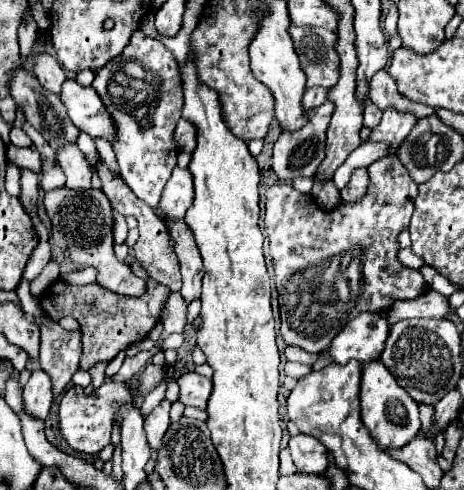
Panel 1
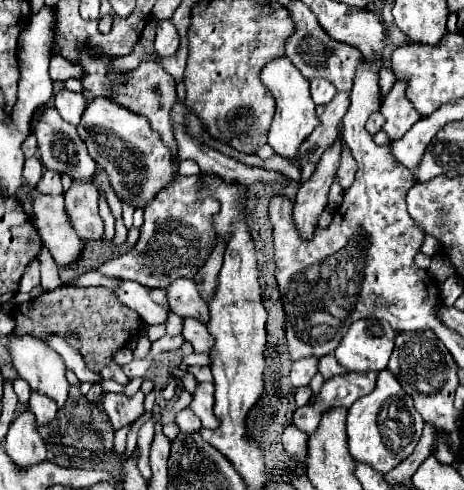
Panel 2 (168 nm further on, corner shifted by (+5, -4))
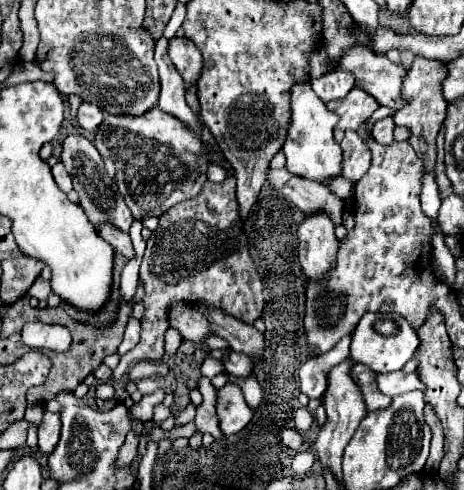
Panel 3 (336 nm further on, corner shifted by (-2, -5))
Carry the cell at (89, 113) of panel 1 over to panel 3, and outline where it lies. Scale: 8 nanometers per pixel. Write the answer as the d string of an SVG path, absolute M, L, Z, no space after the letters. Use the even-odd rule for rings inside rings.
M156 106L140 116L108 114L96 130L94 144L102 158L110 158L116 164L118 190L138 220L160 216L170 206L198 196L206 182L208 160L202 156L202 142L182 122Z

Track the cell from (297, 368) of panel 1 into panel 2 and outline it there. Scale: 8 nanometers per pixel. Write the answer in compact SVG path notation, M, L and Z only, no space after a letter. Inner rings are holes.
M305 357L305 359L299 359L297 363L293 363L293 369L291 369L293 387L309 387L317 369L319 369L317 357Z

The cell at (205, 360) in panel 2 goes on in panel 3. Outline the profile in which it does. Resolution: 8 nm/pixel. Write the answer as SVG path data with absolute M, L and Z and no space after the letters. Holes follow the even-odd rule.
M228 374L228 381L238 385L250 408L256 409L264 398L264 391L257 378L252 375L247 378L238 378Z

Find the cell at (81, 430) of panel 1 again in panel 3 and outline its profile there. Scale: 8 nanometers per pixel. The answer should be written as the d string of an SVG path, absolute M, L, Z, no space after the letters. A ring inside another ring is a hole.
M160 388L160 390L156 390L154 394L148 394L148 396L144 396L138 404L134 404L134 408L130 410L130 416L132 416L132 420L136 420L136 422L146 422L146 420L152 420L152 414L154 414L154 408L158 406L158 404L162 404L162 400L164 400L164 390Z

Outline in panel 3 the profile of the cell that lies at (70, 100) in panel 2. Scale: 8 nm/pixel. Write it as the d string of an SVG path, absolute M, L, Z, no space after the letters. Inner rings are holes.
M82 102L78 112L76 112L76 118L78 118L80 128L84 128L86 134L94 134L96 128L100 126L100 122L104 120L104 114L98 106L94 106L90 102Z

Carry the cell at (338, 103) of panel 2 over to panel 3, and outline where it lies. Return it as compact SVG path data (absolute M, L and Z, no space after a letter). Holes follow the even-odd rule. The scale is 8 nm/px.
M352 88L344 98L326 104L328 110L340 116L338 128L340 130L358 130L364 118L370 118L372 112L378 108L378 102L360 88Z

